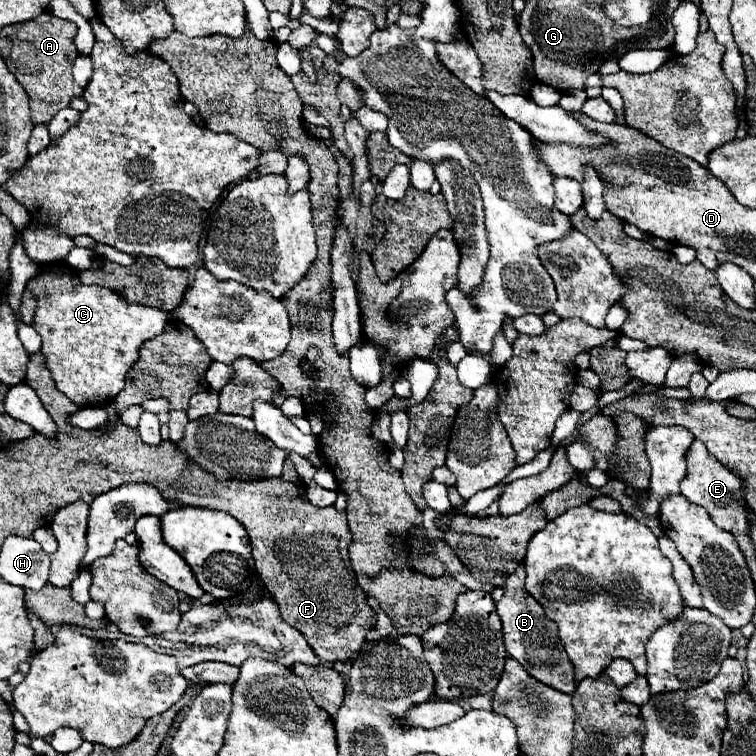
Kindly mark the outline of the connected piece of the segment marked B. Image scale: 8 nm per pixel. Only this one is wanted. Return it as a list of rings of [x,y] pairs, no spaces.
[[[519,565],[519,569],[509,575],[507,583],[505,583],[505,595],[503,599],[497,603],[497,613],[503,621],[503,641],[507,647],[507,653],[519,661],[519,665],[535,679],[539,679],[541,683],[561,691],[561,693],[573,693],[575,691],[575,677],[573,677],[573,667],[571,661],[567,659],[567,653],[563,651],[563,645],[559,643],[557,635],[555,635],[555,625],[547,619],[543,607],[539,607],[539,603],[535,603],[535,599],[531,599],[531,595],[527,595],[525,591],[525,567]]]

